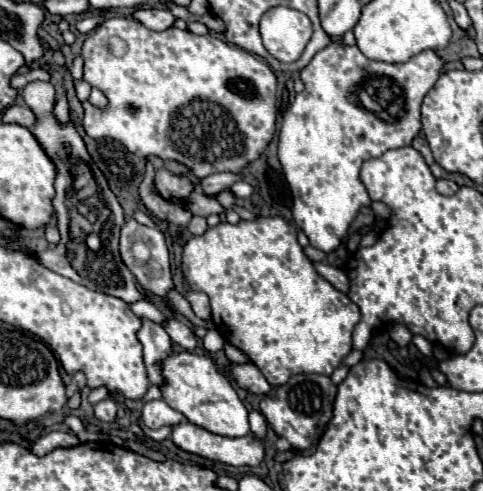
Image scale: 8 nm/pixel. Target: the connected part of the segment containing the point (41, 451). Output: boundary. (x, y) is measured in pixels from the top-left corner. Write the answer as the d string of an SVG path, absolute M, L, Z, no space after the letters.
M50 432L42 438L36 440L36 444L32 444L30 452L36 454L36 456L46 456L48 452L56 450L56 448L72 448L72 446L78 446L78 438L70 432Z

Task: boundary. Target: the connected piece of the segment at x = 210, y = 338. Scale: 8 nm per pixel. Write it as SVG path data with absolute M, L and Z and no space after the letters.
M210 328L210 330L206 332L206 336L204 336L204 348L206 348L208 352L218 352L218 350L222 350L224 344L226 344L226 342L224 342L222 334L220 334L216 328Z

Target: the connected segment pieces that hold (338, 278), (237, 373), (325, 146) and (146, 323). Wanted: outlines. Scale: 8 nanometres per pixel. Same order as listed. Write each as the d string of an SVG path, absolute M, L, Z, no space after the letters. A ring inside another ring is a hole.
M314 262L314 268L320 276L324 276L336 290L340 292L348 292L348 286L350 286L350 278L340 270L340 268L334 268L326 262Z
M244 362L244 364L228 364L228 372L230 378L236 380L236 384L248 392L254 394L266 394L272 386L268 384L268 380L264 378L264 374L252 364L252 362Z
M330 42L324 50L320 50L306 68L300 70L300 80L304 82L304 90L294 98L292 106L284 114L284 124L280 128L280 142L278 142L278 158L282 164L284 178L292 190L293 206L292 219L296 226L308 236L310 246L322 250L322 252L332 252L340 246L342 236L346 234L348 226L356 218L358 210L362 206L370 206L370 196L360 182L360 166L362 162L382 156L386 150L392 148L402 148L410 146L414 136L420 130L420 104L426 92L434 86L434 82L440 76L444 62L436 56L432 50L424 50L412 60L404 64L388 64L388 62L376 62L368 60L358 46L346 46L342 42ZM366 76L388 76L398 82L398 86L404 90L404 104L406 104L406 114L398 122L384 122L372 112L364 110L358 106L356 98L356 88L366 82Z
M142 318L142 328L138 332L138 338L144 346L144 364L148 370L148 380L156 386L162 386L164 384L162 362L174 354L174 344L166 334L164 326L154 324L146 318Z

